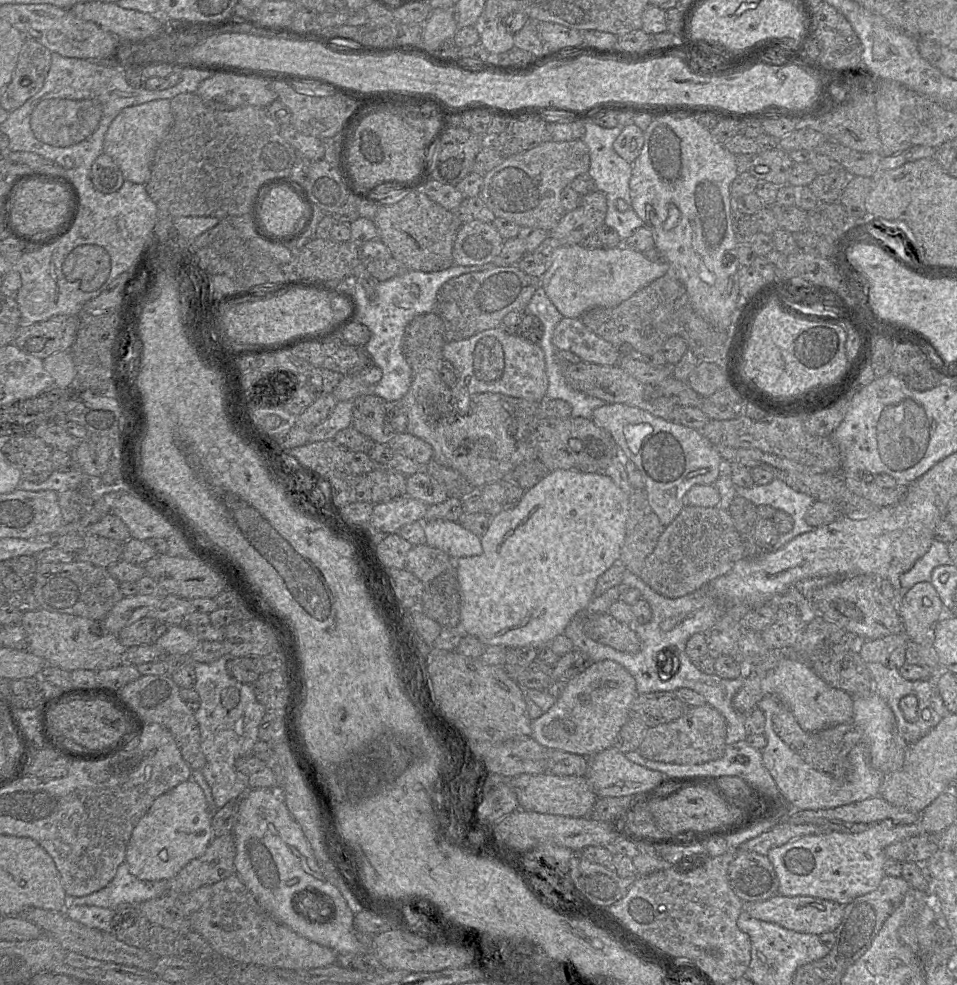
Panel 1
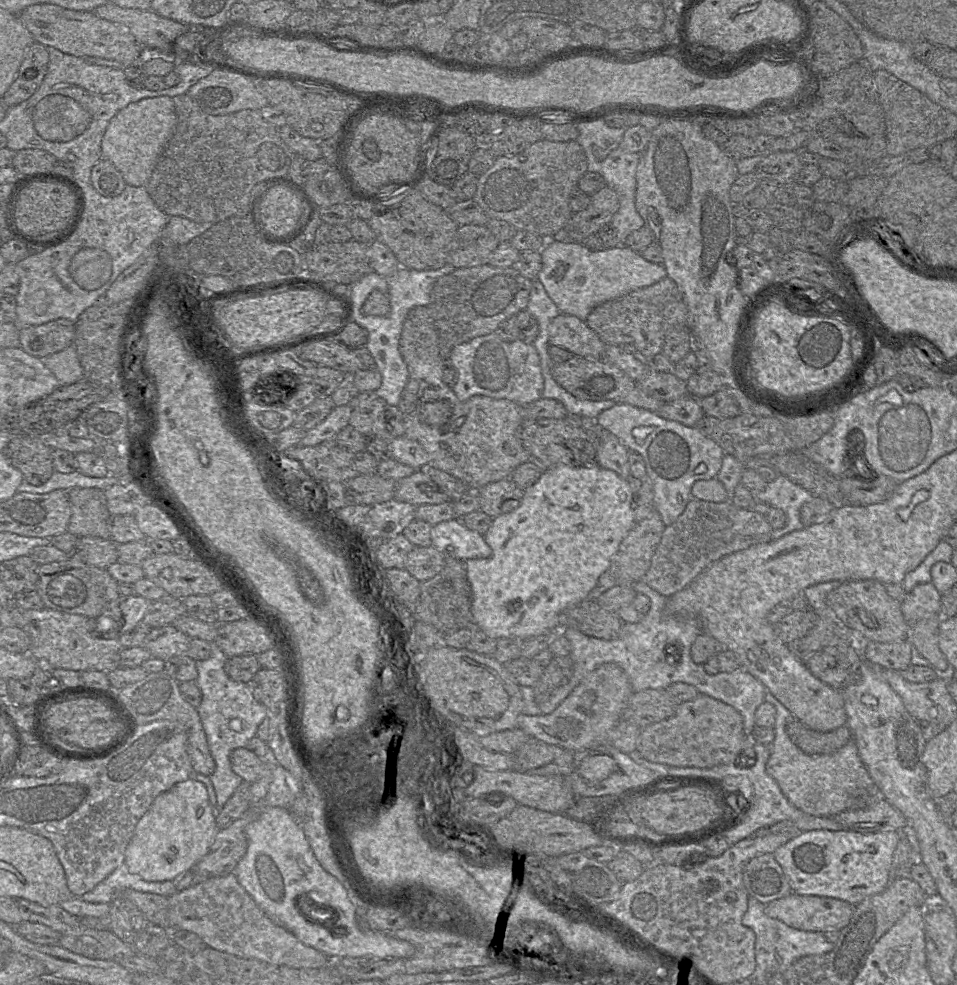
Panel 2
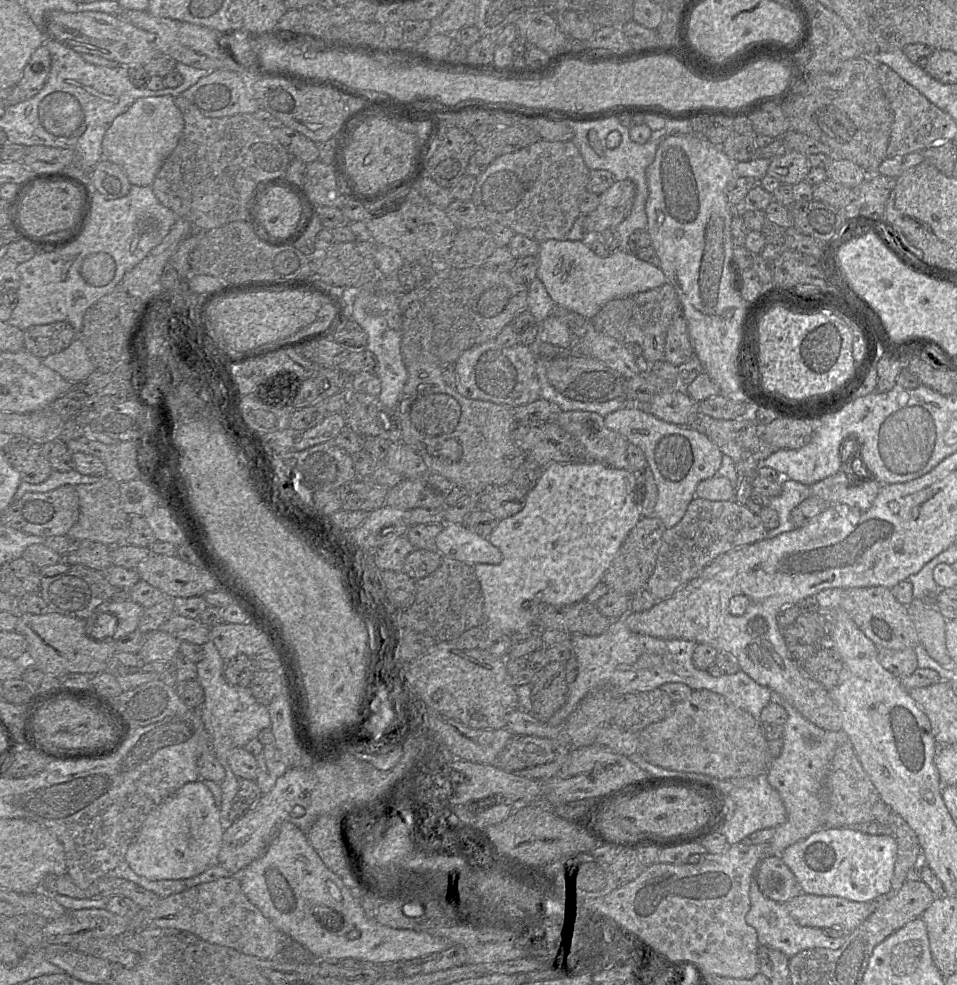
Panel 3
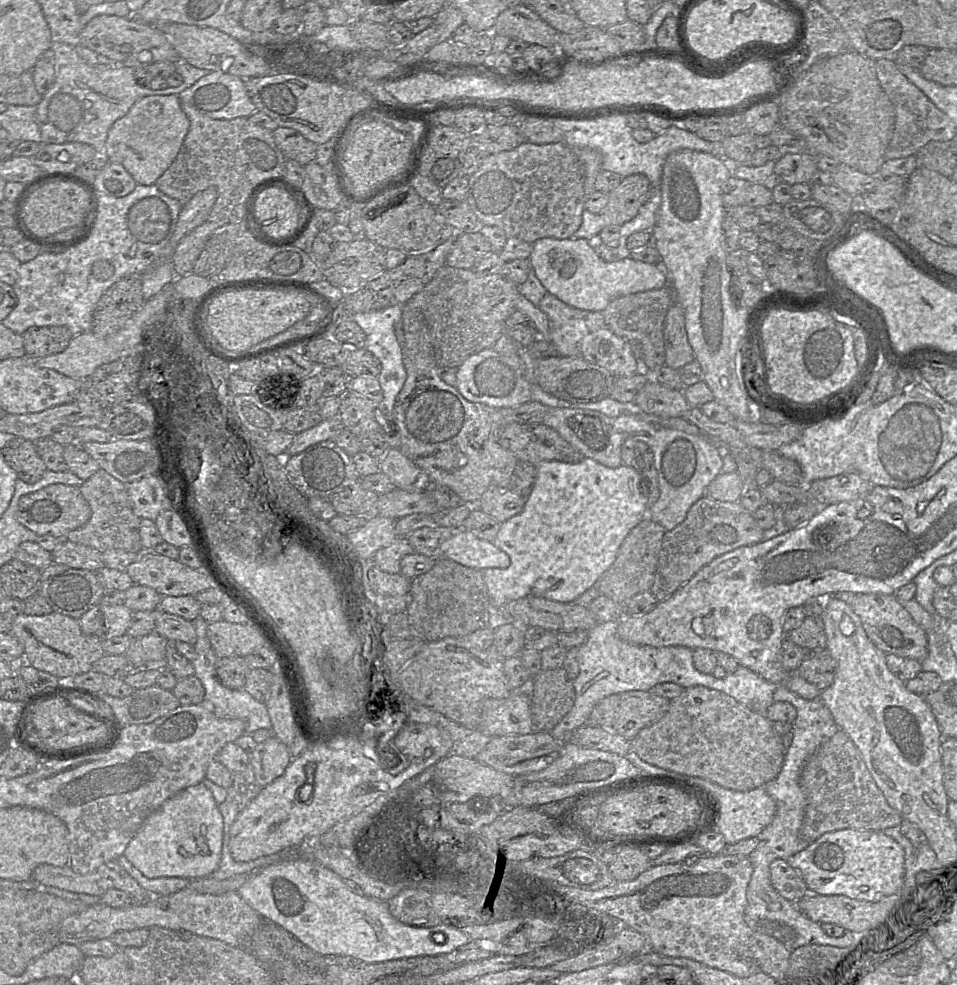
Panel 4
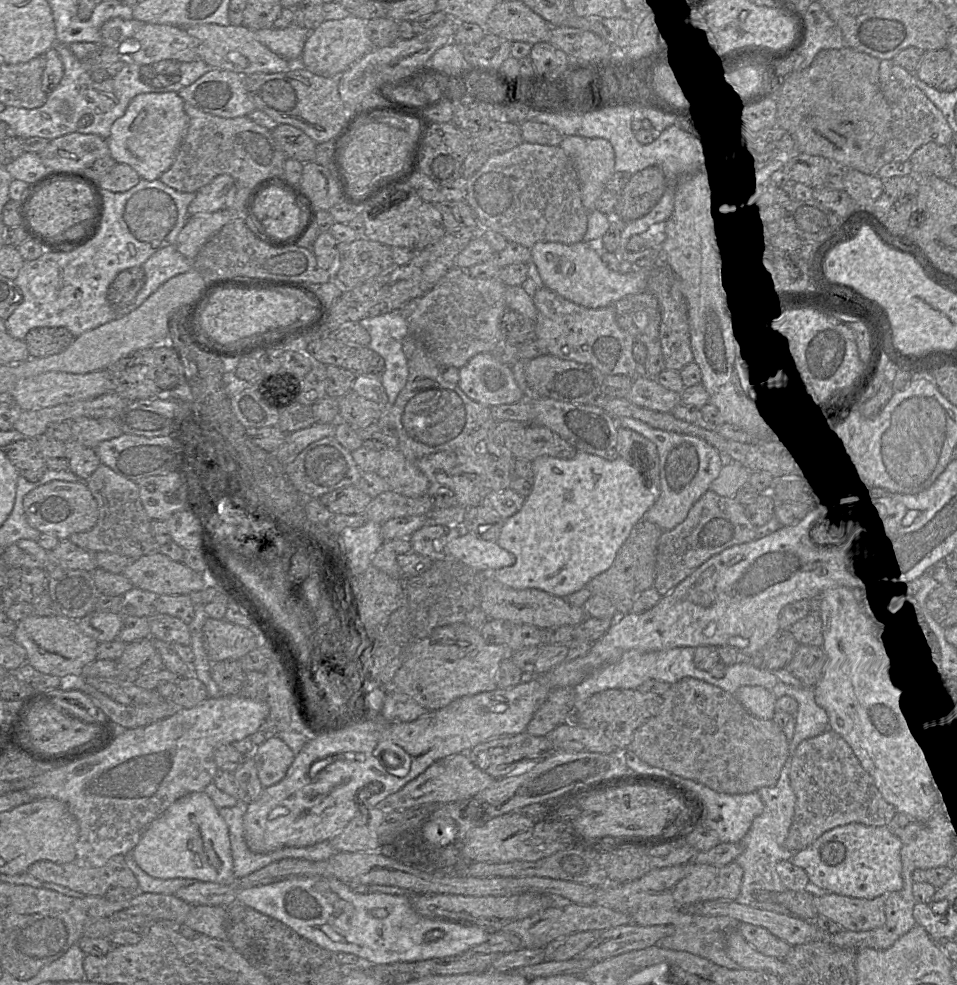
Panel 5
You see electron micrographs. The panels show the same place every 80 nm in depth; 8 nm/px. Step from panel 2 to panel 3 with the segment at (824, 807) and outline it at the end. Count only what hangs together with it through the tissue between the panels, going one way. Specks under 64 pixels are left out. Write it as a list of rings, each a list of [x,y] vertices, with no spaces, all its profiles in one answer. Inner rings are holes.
[[[775,691],[771,692],[770,702],[781,705],[788,713],[782,753],[772,760],[767,773],[768,782],[779,793],[787,811],[787,820],[776,828],[769,842],[770,853],[780,855],[787,847],[824,827],[824,779],[837,748],[850,740],[843,730],[833,732],[816,726]]]

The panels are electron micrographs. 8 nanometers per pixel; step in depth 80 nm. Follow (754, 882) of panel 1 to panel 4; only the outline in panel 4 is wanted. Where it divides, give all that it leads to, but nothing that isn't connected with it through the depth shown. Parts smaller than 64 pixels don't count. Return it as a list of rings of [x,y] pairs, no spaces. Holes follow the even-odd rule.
[[[777,858],[771,863],[770,879],[775,890],[791,902],[798,902],[807,894],[803,877],[785,859]]]

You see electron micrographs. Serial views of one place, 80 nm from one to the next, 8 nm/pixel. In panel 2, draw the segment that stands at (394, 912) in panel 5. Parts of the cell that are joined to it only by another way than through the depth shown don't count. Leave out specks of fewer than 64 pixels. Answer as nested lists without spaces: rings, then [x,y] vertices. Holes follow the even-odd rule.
[[[265,807],[260,815],[245,829],[247,851],[234,869],[239,884],[255,901],[258,907],[274,922],[295,935],[302,943],[310,946],[330,960],[345,957],[367,957],[376,959],[410,958],[415,947],[388,933],[372,930],[362,931],[356,921],[356,908],[349,900],[345,887],[326,872],[315,857],[301,826],[288,809]]]

